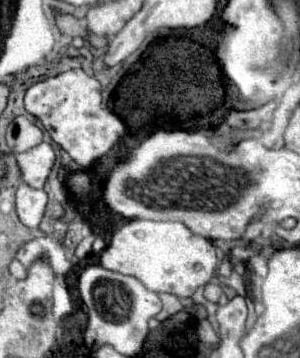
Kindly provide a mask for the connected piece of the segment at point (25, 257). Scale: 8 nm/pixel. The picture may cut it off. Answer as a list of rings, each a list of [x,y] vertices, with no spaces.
[[[30,240],[30,242],[26,242],[24,246],[20,246],[20,250],[16,252],[16,258],[28,268],[34,260],[46,258],[46,252],[44,252],[44,248],[42,248],[36,240]]]

